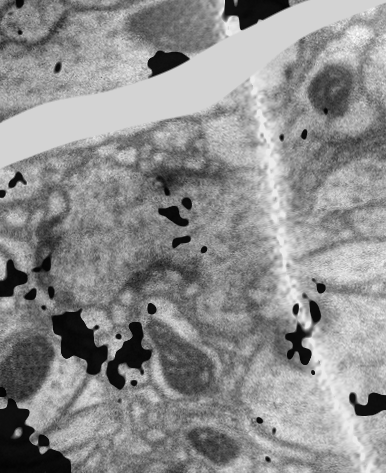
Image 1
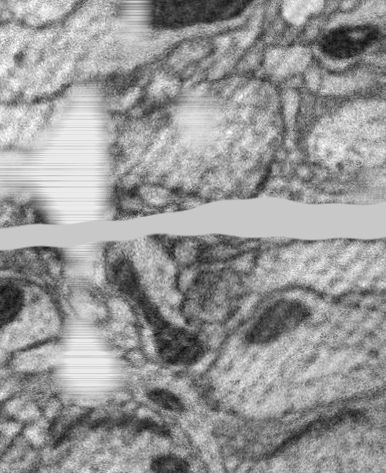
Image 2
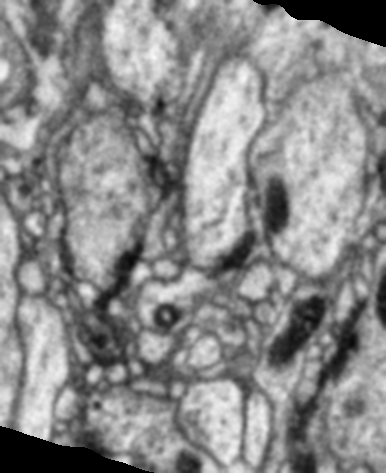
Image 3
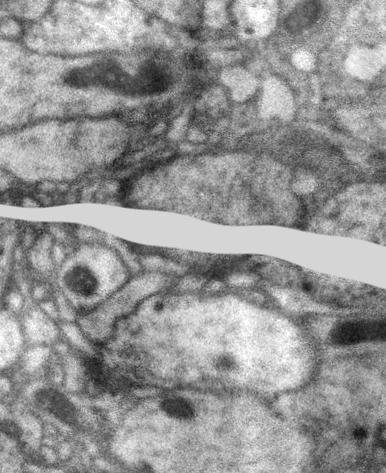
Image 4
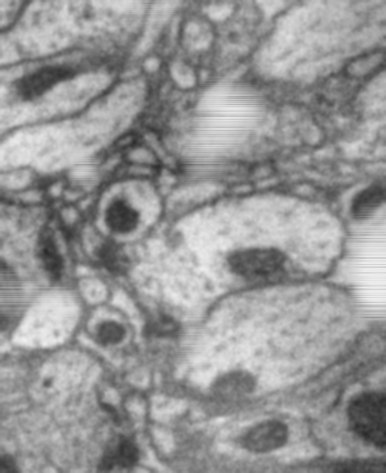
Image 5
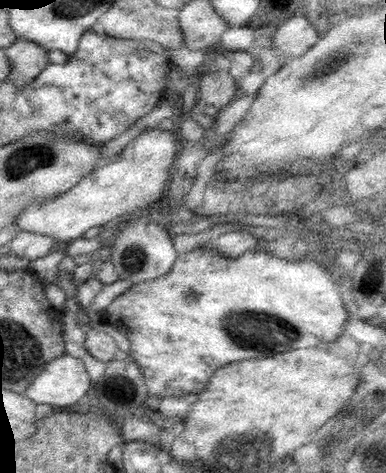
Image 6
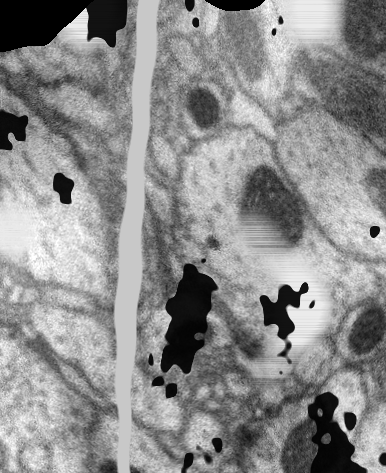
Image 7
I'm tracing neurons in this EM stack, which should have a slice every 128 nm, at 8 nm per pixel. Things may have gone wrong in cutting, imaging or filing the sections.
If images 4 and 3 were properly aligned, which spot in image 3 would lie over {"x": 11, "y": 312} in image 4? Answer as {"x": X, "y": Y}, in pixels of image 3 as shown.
{"x": 185, "y": 388}

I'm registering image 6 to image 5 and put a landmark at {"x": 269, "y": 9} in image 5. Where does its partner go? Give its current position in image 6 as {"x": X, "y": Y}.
{"x": 281, "y": 72}

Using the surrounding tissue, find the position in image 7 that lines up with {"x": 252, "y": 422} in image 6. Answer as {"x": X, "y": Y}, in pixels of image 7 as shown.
{"x": 363, "y": 194}

